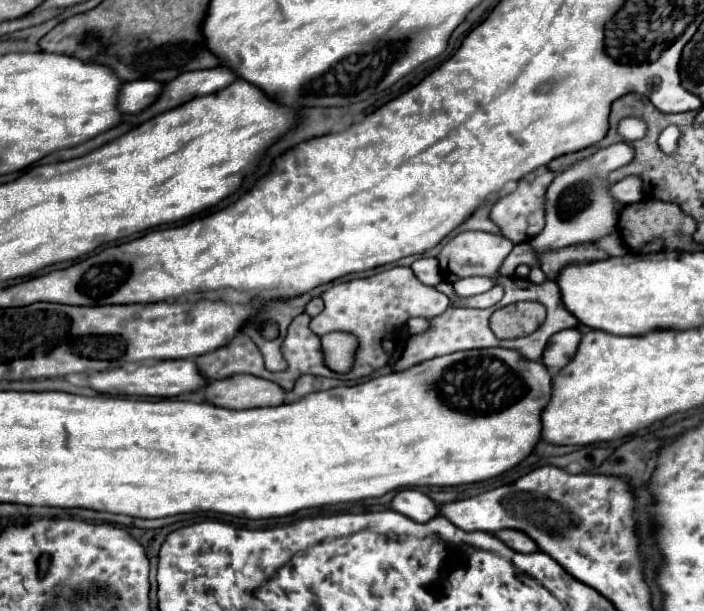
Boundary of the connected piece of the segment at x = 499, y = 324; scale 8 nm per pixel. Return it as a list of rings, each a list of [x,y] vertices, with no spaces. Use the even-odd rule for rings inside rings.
[[[508,305],[496,309],[490,327],[498,339],[516,339],[534,333],[544,323],[544,315],[538,315],[538,305]]]

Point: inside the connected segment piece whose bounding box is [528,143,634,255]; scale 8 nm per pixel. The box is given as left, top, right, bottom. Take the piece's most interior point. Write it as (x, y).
(579, 209)

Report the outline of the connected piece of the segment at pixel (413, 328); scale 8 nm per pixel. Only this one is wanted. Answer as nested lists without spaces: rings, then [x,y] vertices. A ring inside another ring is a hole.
[[[416,317],[416,319],[408,321],[408,337],[418,335],[418,333],[426,333],[426,329],[430,329],[430,319]]]

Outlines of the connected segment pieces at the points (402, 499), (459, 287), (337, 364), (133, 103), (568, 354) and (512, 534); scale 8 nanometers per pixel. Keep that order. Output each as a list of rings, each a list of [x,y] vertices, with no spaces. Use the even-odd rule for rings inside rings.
[[[404,489],[400,491],[390,507],[410,519],[414,519],[416,523],[424,523],[424,521],[432,521],[434,515],[440,515],[438,513],[438,505],[424,493],[416,491],[416,489]]]
[[[466,277],[454,283],[454,291],[458,297],[470,297],[492,289],[496,283],[498,283],[496,277]]]
[[[326,333],[320,337],[322,351],[326,357],[326,367],[336,373],[348,373],[354,365],[354,353],[358,349],[358,339],[352,333]]]
[[[130,81],[122,85],[122,93],[118,97],[118,109],[126,115],[138,115],[146,107],[150,107],[158,97],[162,95],[162,83],[160,81]]]
[[[564,329],[550,337],[542,355],[542,365],[546,365],[552,373],[560,371],[574,357],[580,339],[582,335],[578,329]]]
[[[498,531],[496,537],[500,537],[510,549],[518,551],[518,553],[538,553],[538,545],[526,535],[526,533],[520,533],[520,531]]]

